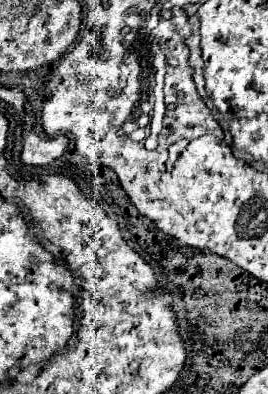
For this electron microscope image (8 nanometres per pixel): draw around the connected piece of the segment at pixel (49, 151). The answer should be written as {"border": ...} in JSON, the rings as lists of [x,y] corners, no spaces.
{"border":[[[33,130],[23,134],[21,162],[31,166],[47,166],[67,150],[69,140],[65,135],[55,138],[41,138]]]}

